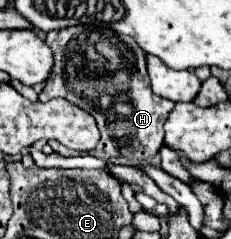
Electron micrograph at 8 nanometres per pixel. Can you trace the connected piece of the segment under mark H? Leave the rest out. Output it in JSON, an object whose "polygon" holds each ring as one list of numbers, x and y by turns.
{"polygon":[[91,26,51,30,45,42,53,52,55,64,39,100,65,98,95,116,101,138,89,152,91,156,101,160,127,156,141,164,149,162,163,146,163,124,175,104,151,92,145,64,147,54,137,42,113,30]]}

